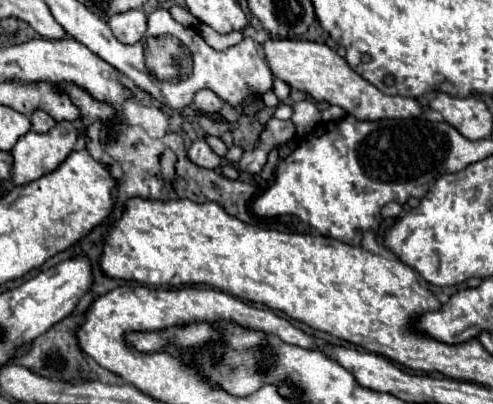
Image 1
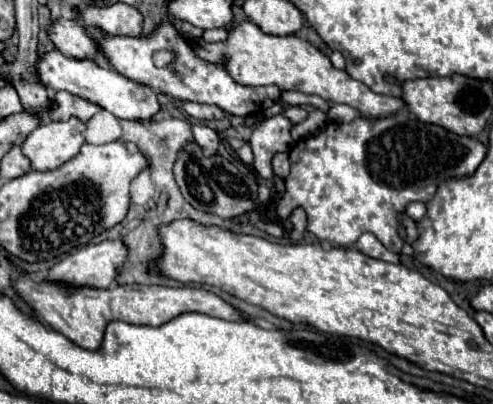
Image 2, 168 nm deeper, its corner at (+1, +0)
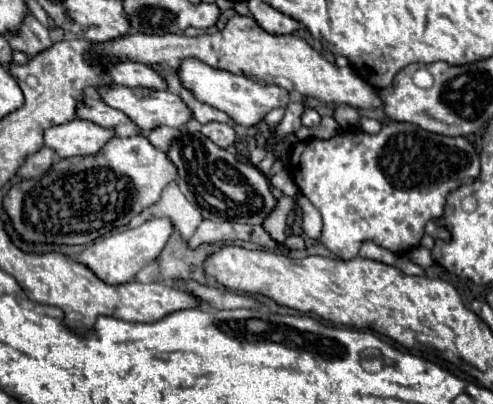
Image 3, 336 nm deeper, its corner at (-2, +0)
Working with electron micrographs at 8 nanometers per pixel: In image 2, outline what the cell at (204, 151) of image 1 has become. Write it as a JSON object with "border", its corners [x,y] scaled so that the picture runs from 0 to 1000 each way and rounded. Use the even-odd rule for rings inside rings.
{"border":[[[391,307],[391,342],[400,347],[400,356],[408,356],[408,366],[416,366],[416,376],[424,376],[424,386],[432,386],[444,366],[444,332],[432,317],[420,317],[416,307]]]}

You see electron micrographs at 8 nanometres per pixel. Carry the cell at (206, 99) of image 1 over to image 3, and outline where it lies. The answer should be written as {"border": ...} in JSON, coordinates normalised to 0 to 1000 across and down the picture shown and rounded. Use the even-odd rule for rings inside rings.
{"border":[[[377,218],[365,223],[365,243],[373,248],[373,257],[381,257],[389,287],[406,302],[406,307],[418,307],[418,302],[450,302],[450,307],[462,307],[467,302],[467,287],[454,282],[450,272],[438,272],[406,248],[398,248]]]}

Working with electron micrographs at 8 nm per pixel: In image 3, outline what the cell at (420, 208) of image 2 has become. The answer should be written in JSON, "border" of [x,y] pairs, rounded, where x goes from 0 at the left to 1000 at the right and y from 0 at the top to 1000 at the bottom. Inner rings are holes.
{"border":[[[878,547],[866,550],[862,557],[862,577],[876,584],[880,592],[913,594],[913,577],[903,567],[895,564]]]}

